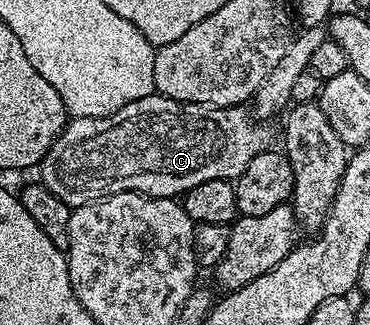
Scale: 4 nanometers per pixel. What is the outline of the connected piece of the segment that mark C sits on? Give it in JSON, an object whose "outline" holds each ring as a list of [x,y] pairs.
{"outline":[[[155,94],[140,98],[136,102],[128,102],[128,106],[124,106],[107,116],[75,116],[67,119],[66,127],[52,142],[48,154],[44,154],[40,165],[40,171],[42,171],[40,182],[45,188],[52,190],[52,194],[56,194],[56,198],[60,198],[60,202],[69,204],[71,209],[78,208],[82,204],[90,204],[93,200],[103,200],[105,196],[115,196],[121,192],[138,192],[142,196],[178,198],[187,192],[191,192],[196,186],[200,186],[200,182],[212,182],[213,180],[229,180],[233,182],[246,169],[248,162],[252,162],[252,158],[256,158],[256,154],[265,152],[271,147],[270,132],[262,125],[265,123],[259,122],[250,112],[249,114],[246,113],[246,110],[242,106],[215,108],[201,104],[184,104],[180,100],[173,100],[167,96]]]}

